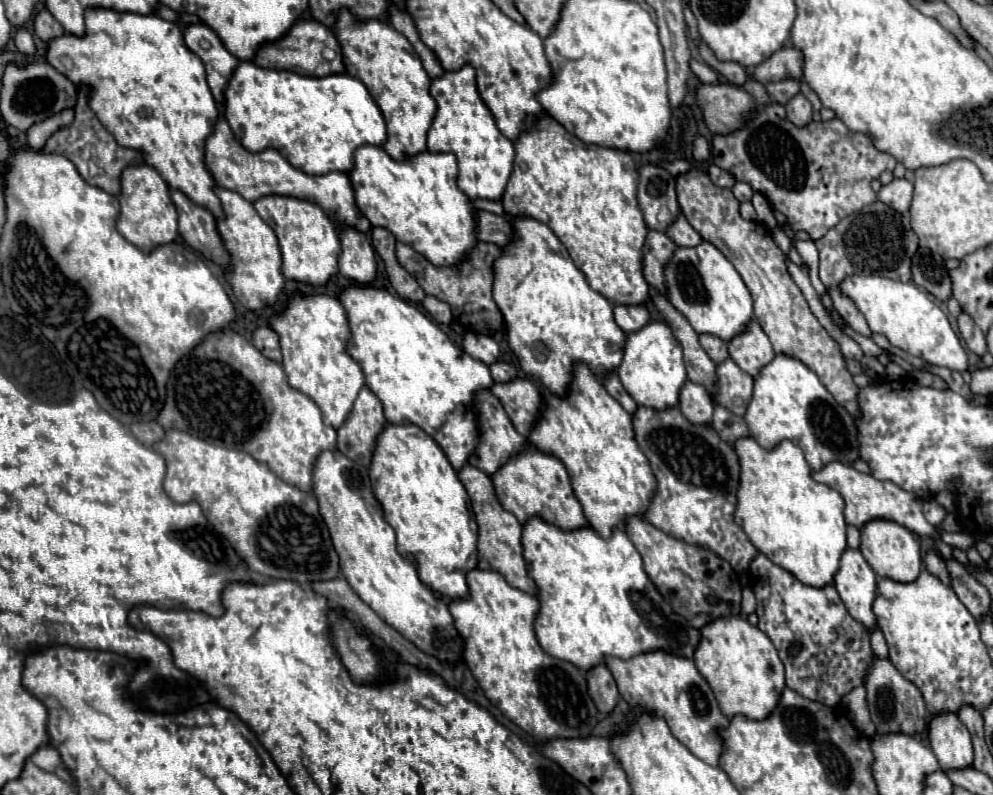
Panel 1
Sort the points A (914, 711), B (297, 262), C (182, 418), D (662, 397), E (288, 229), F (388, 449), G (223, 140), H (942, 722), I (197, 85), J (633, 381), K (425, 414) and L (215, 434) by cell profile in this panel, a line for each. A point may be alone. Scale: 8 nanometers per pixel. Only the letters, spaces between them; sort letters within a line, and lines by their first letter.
A
B E
C L
D J
F
G
H
I
K

